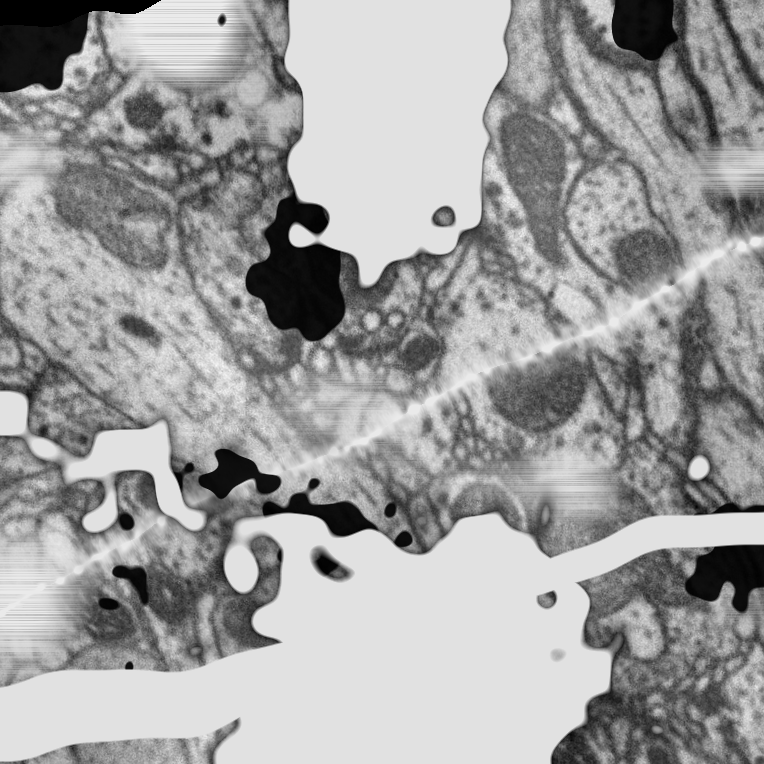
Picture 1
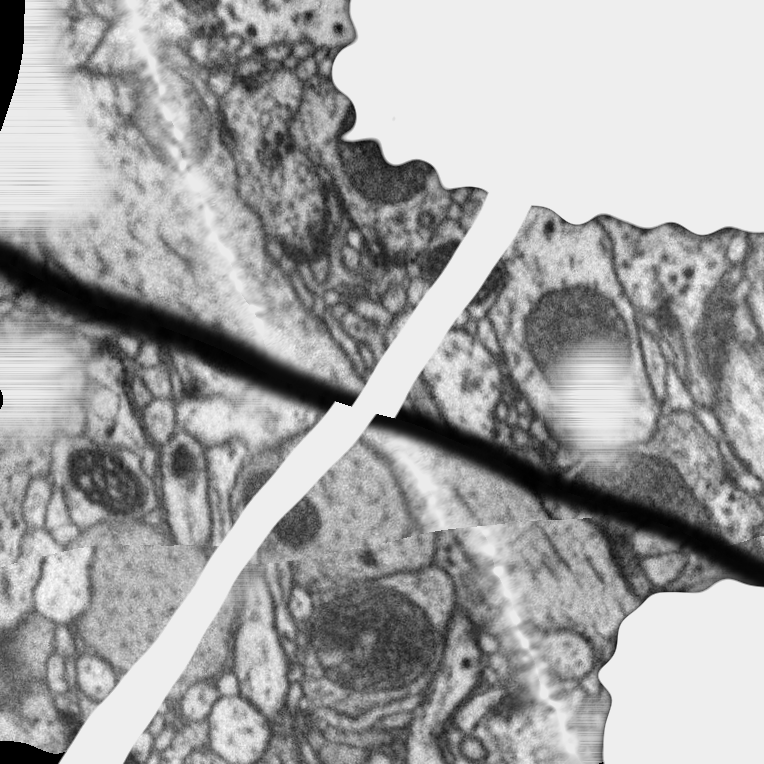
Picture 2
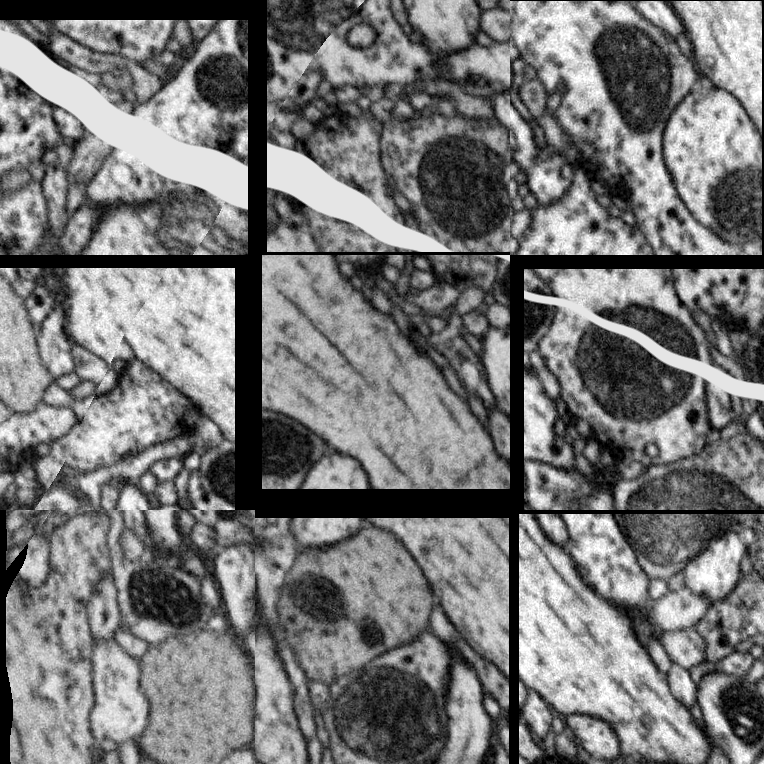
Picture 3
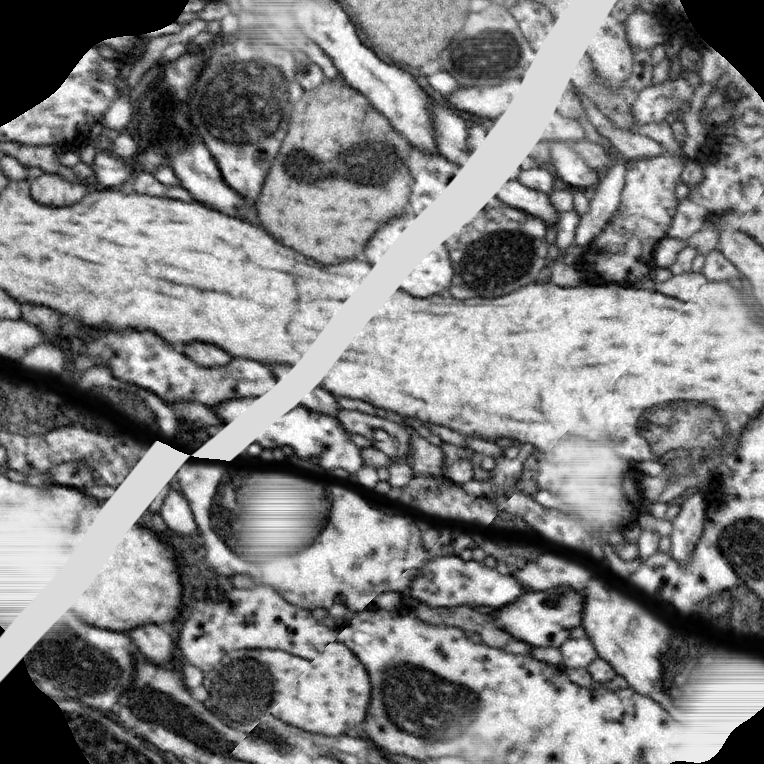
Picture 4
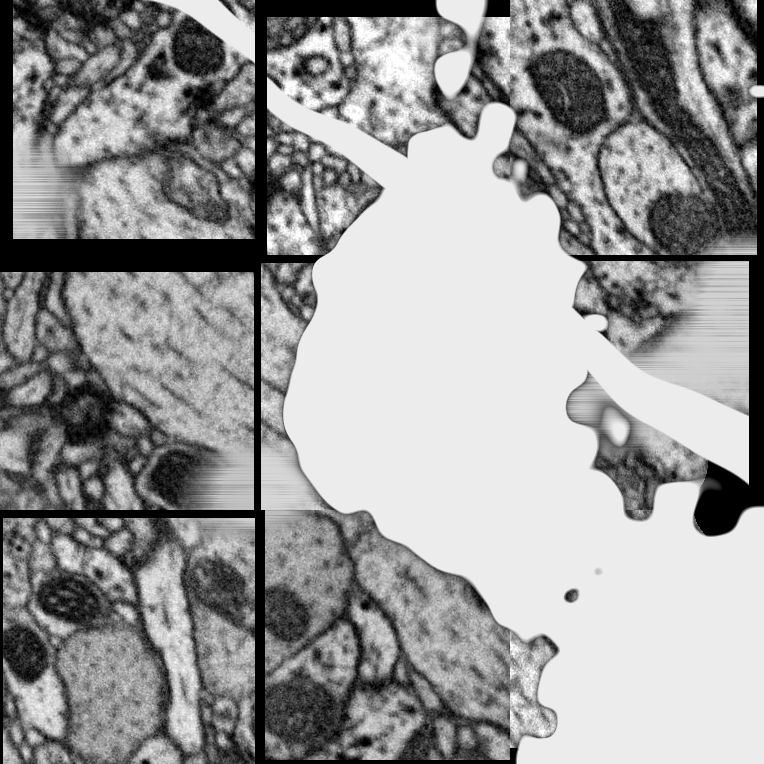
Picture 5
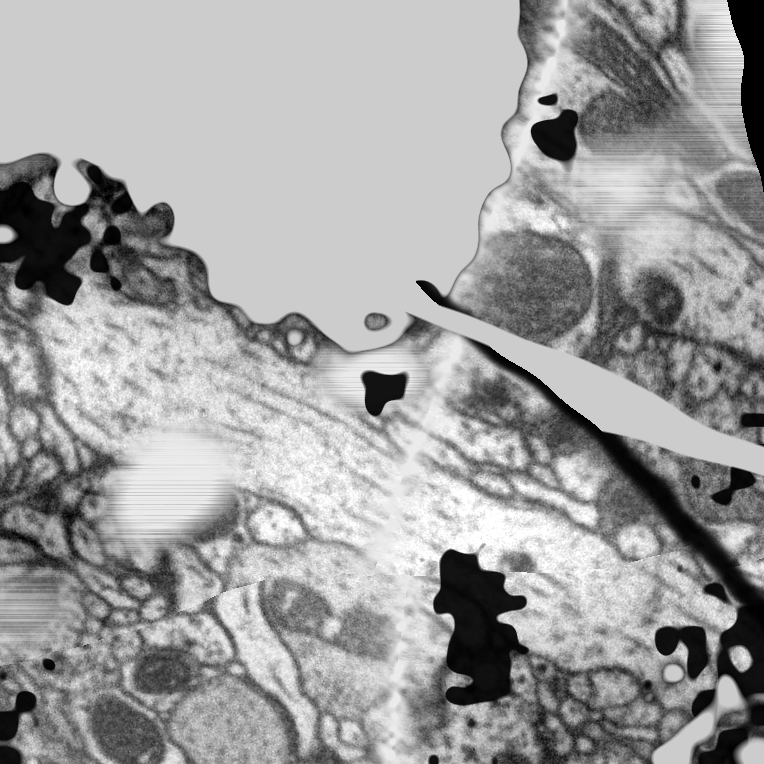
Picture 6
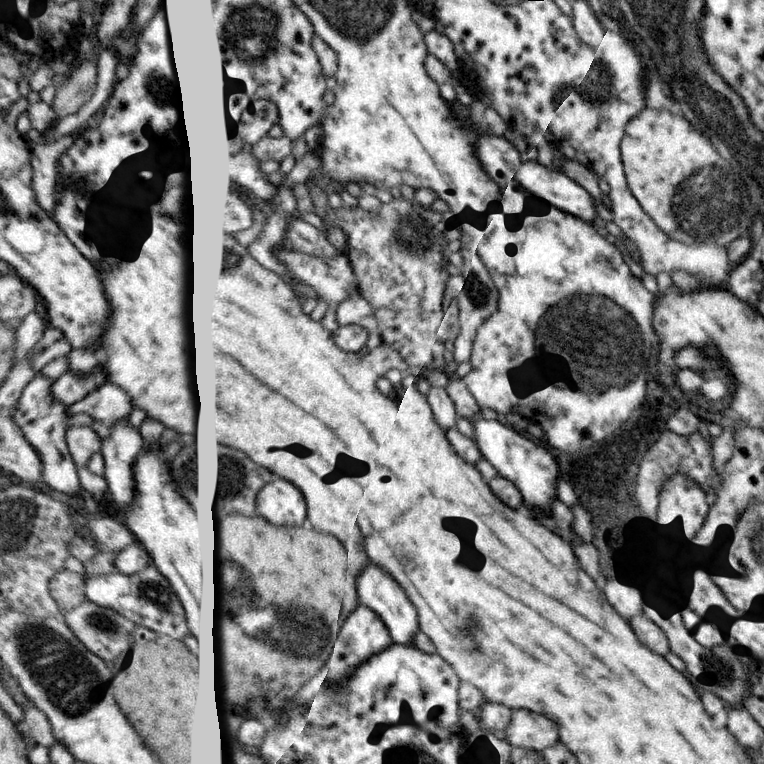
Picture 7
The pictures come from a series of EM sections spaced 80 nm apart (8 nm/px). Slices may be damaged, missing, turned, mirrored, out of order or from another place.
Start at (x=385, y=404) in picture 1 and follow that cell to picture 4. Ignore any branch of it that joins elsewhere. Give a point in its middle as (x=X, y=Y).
(x=308, y=434)

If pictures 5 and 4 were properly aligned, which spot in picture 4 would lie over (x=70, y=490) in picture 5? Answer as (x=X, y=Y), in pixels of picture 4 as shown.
(x=584, y=186)

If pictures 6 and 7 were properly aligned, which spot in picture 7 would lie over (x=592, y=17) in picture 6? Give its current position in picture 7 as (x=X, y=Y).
(x=714, y=93)

